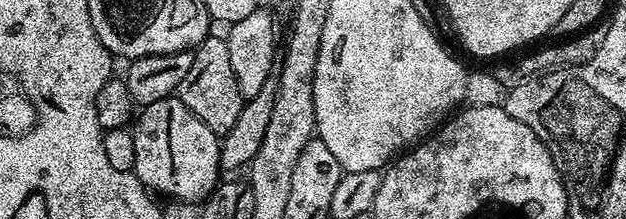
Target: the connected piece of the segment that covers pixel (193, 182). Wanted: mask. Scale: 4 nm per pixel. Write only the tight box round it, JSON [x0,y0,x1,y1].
[132,97,221,203]

